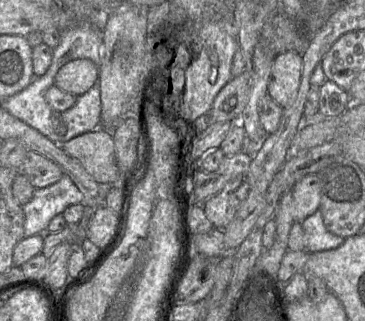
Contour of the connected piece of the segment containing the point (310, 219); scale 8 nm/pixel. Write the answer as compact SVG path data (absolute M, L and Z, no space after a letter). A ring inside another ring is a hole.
M317 209L301 223L306 251L319 252L339 247L345 238L329 232L323 222L322 214Z

